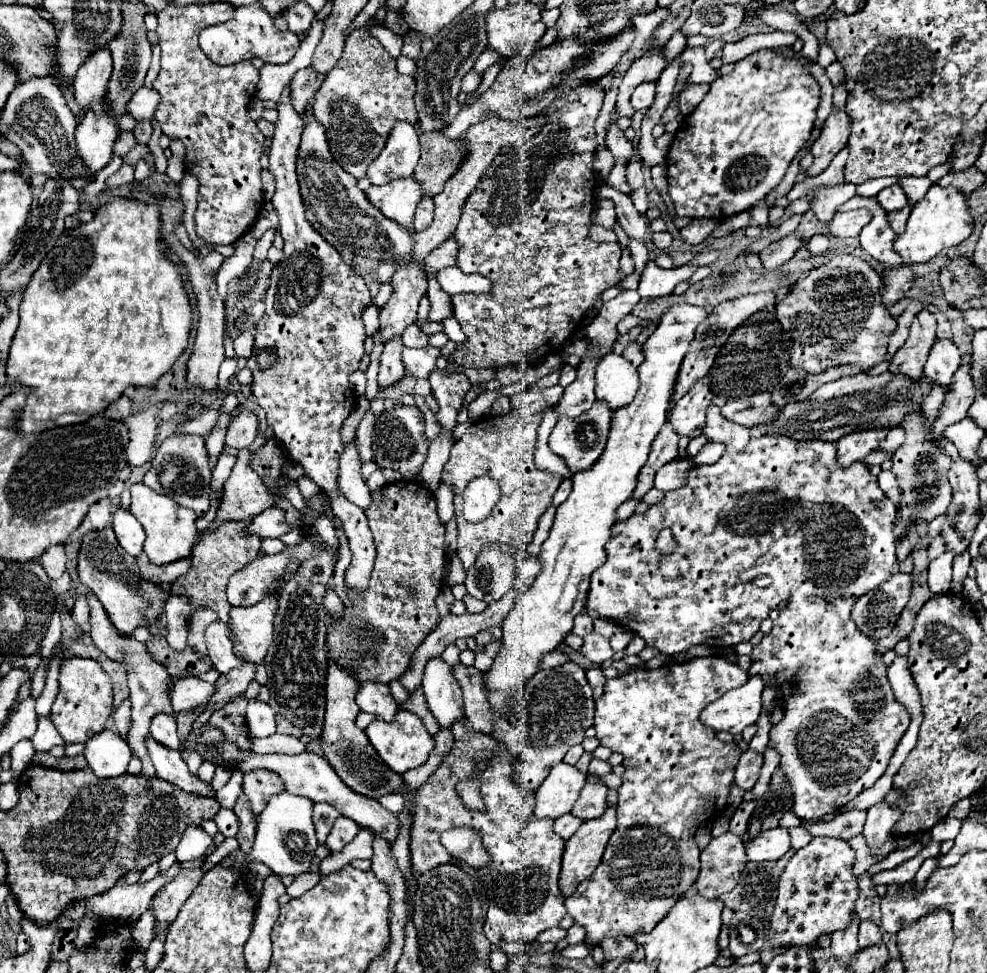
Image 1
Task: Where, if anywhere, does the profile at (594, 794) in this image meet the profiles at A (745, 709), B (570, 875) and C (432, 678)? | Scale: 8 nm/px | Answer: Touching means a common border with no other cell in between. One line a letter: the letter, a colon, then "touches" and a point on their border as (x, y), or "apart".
A: apart
B: touches (595, 818)
C: apart

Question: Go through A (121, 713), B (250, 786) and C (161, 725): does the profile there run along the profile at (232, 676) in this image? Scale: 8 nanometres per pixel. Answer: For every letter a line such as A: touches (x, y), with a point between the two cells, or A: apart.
A: apart
B: apart
C: apart

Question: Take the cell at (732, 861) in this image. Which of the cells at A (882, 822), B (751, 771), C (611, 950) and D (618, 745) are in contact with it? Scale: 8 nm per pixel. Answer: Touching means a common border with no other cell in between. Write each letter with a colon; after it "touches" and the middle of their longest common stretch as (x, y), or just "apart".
A: apart
B: apart
C: apart
D: touches (699, 870)

